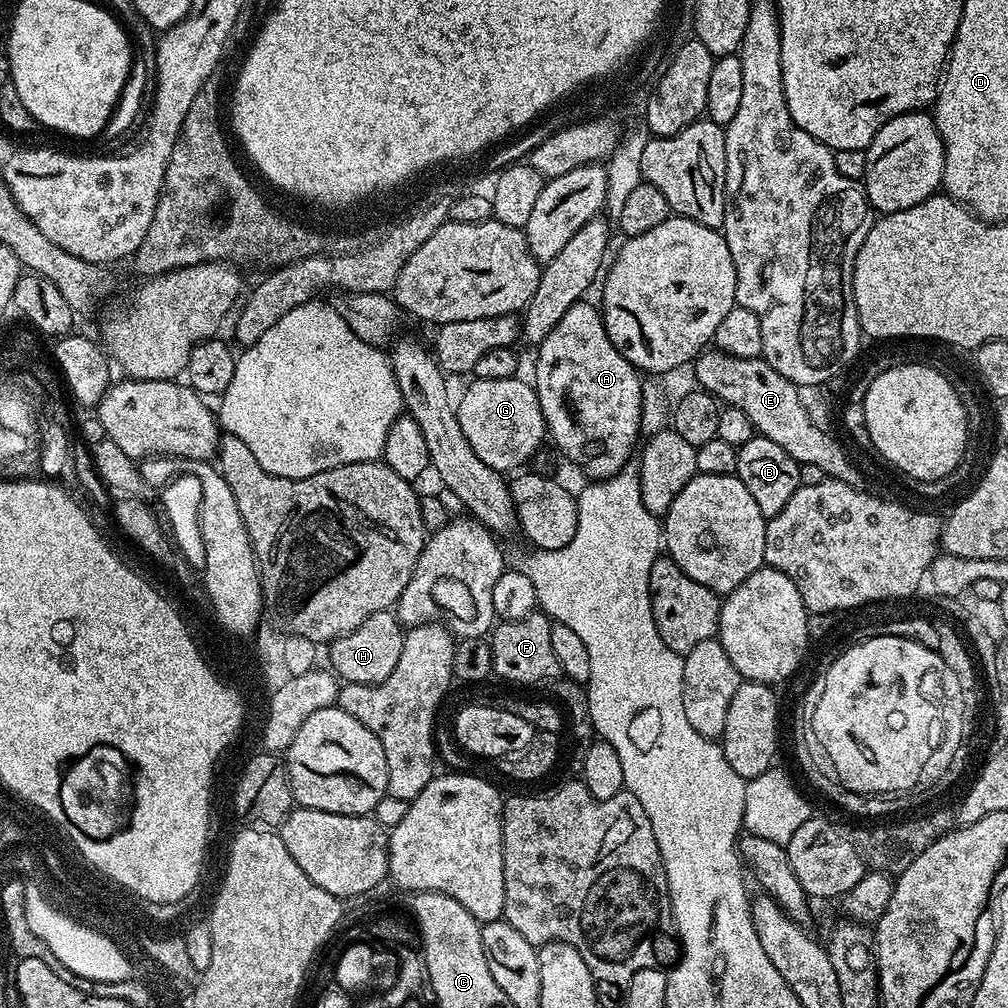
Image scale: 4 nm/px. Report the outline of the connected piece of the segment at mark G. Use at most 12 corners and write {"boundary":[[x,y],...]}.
{"boundary":[[478,380],[456,417],[474,454],[508,474],[546,440],[535,387]]}

